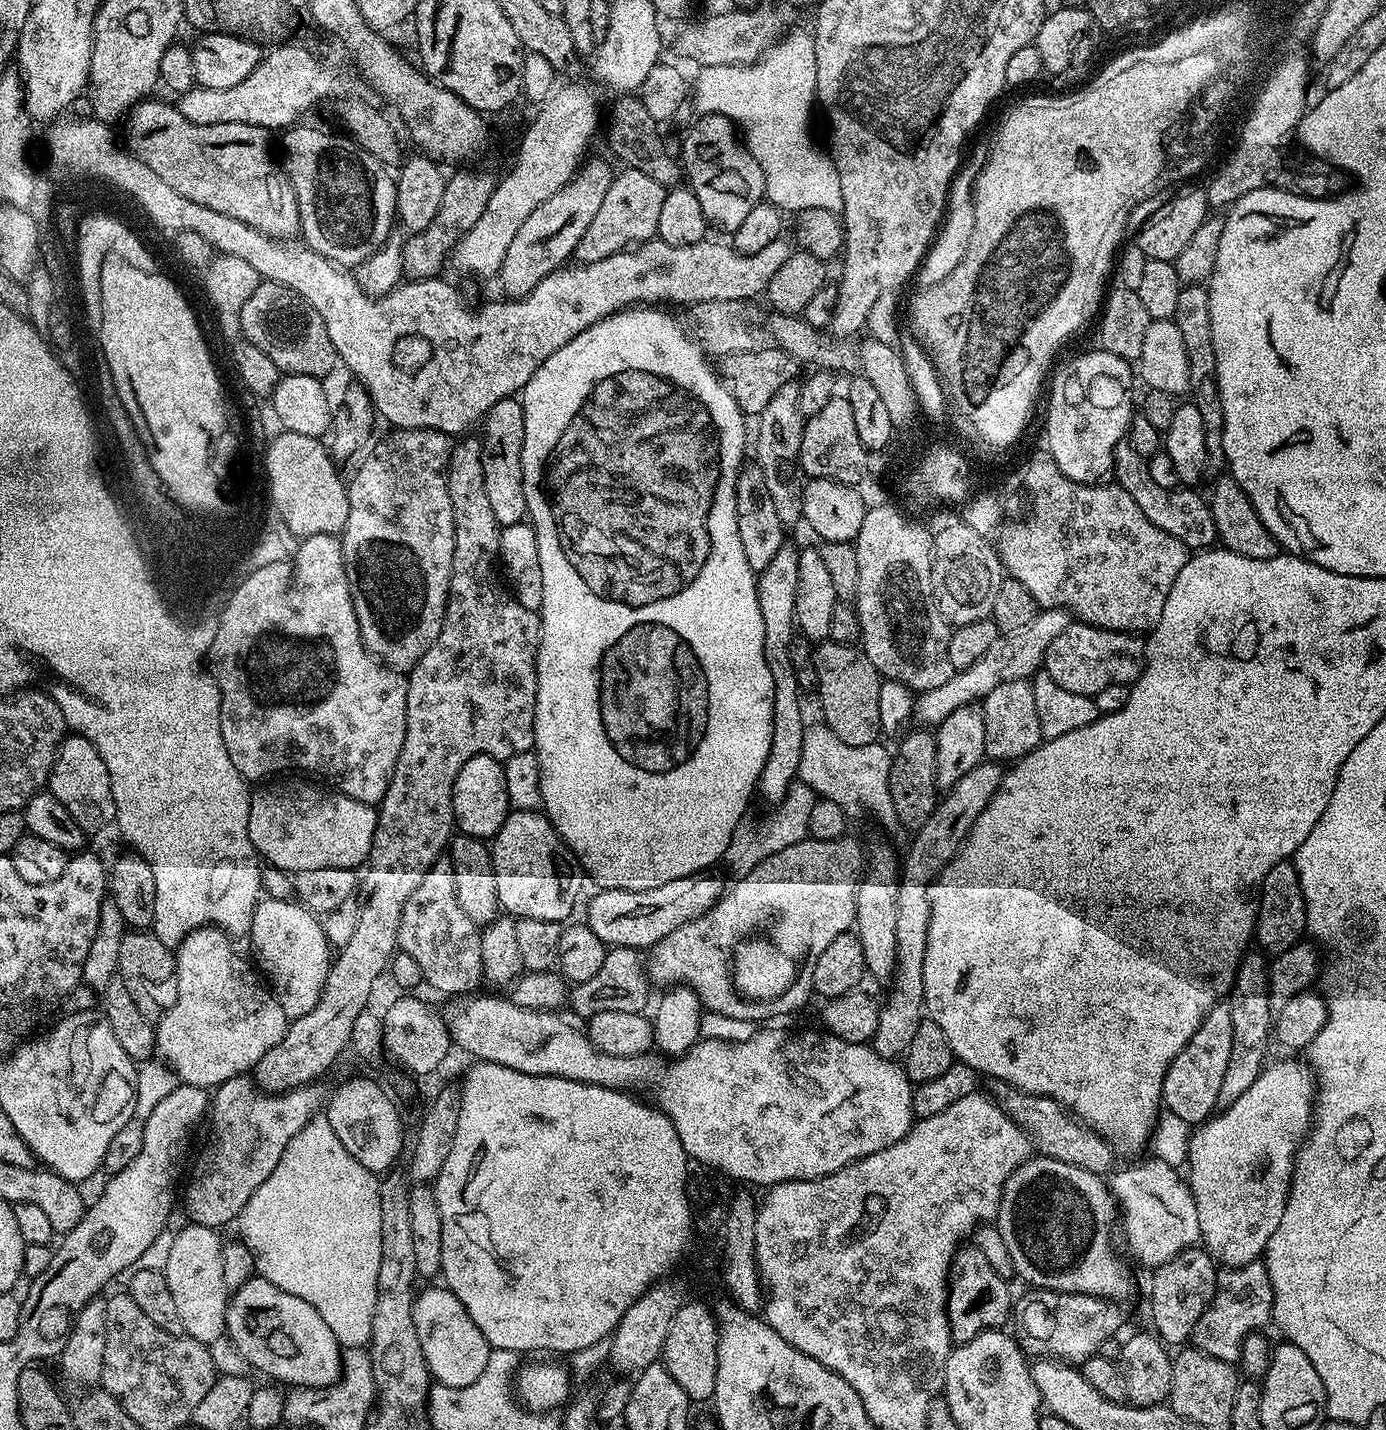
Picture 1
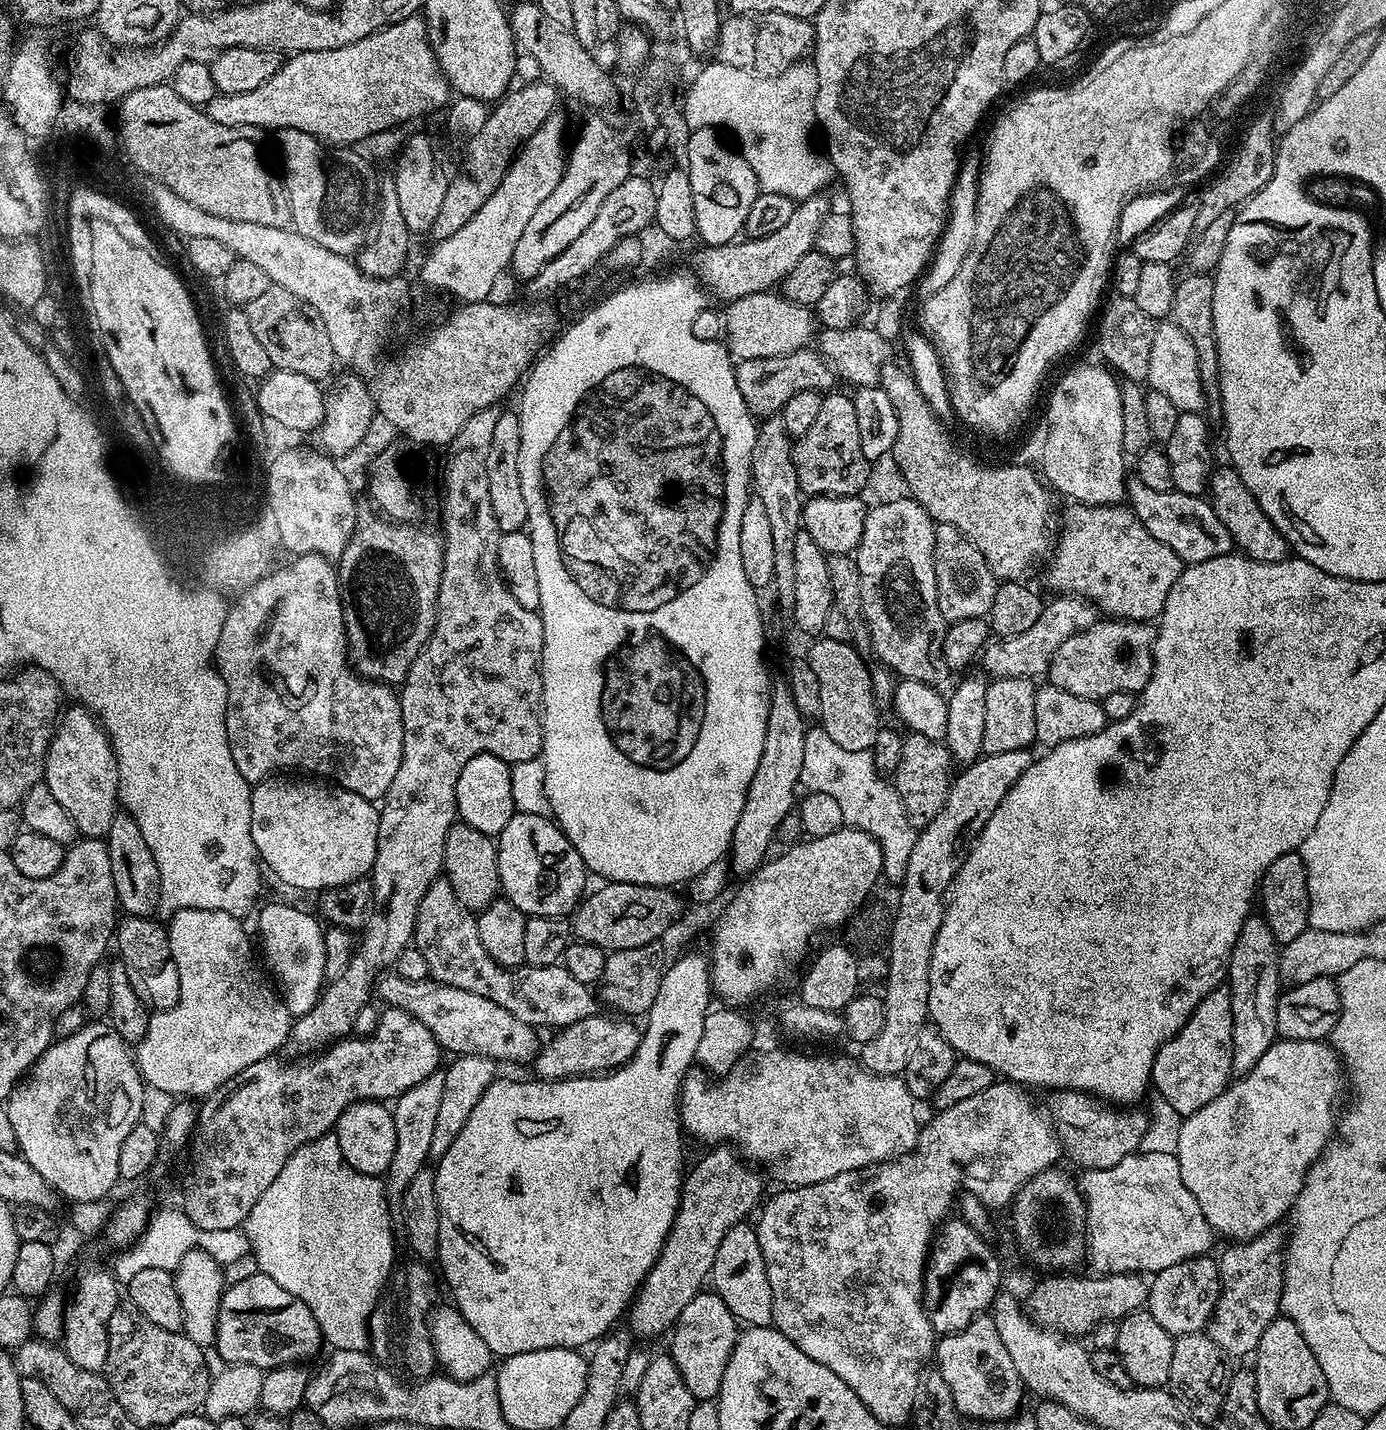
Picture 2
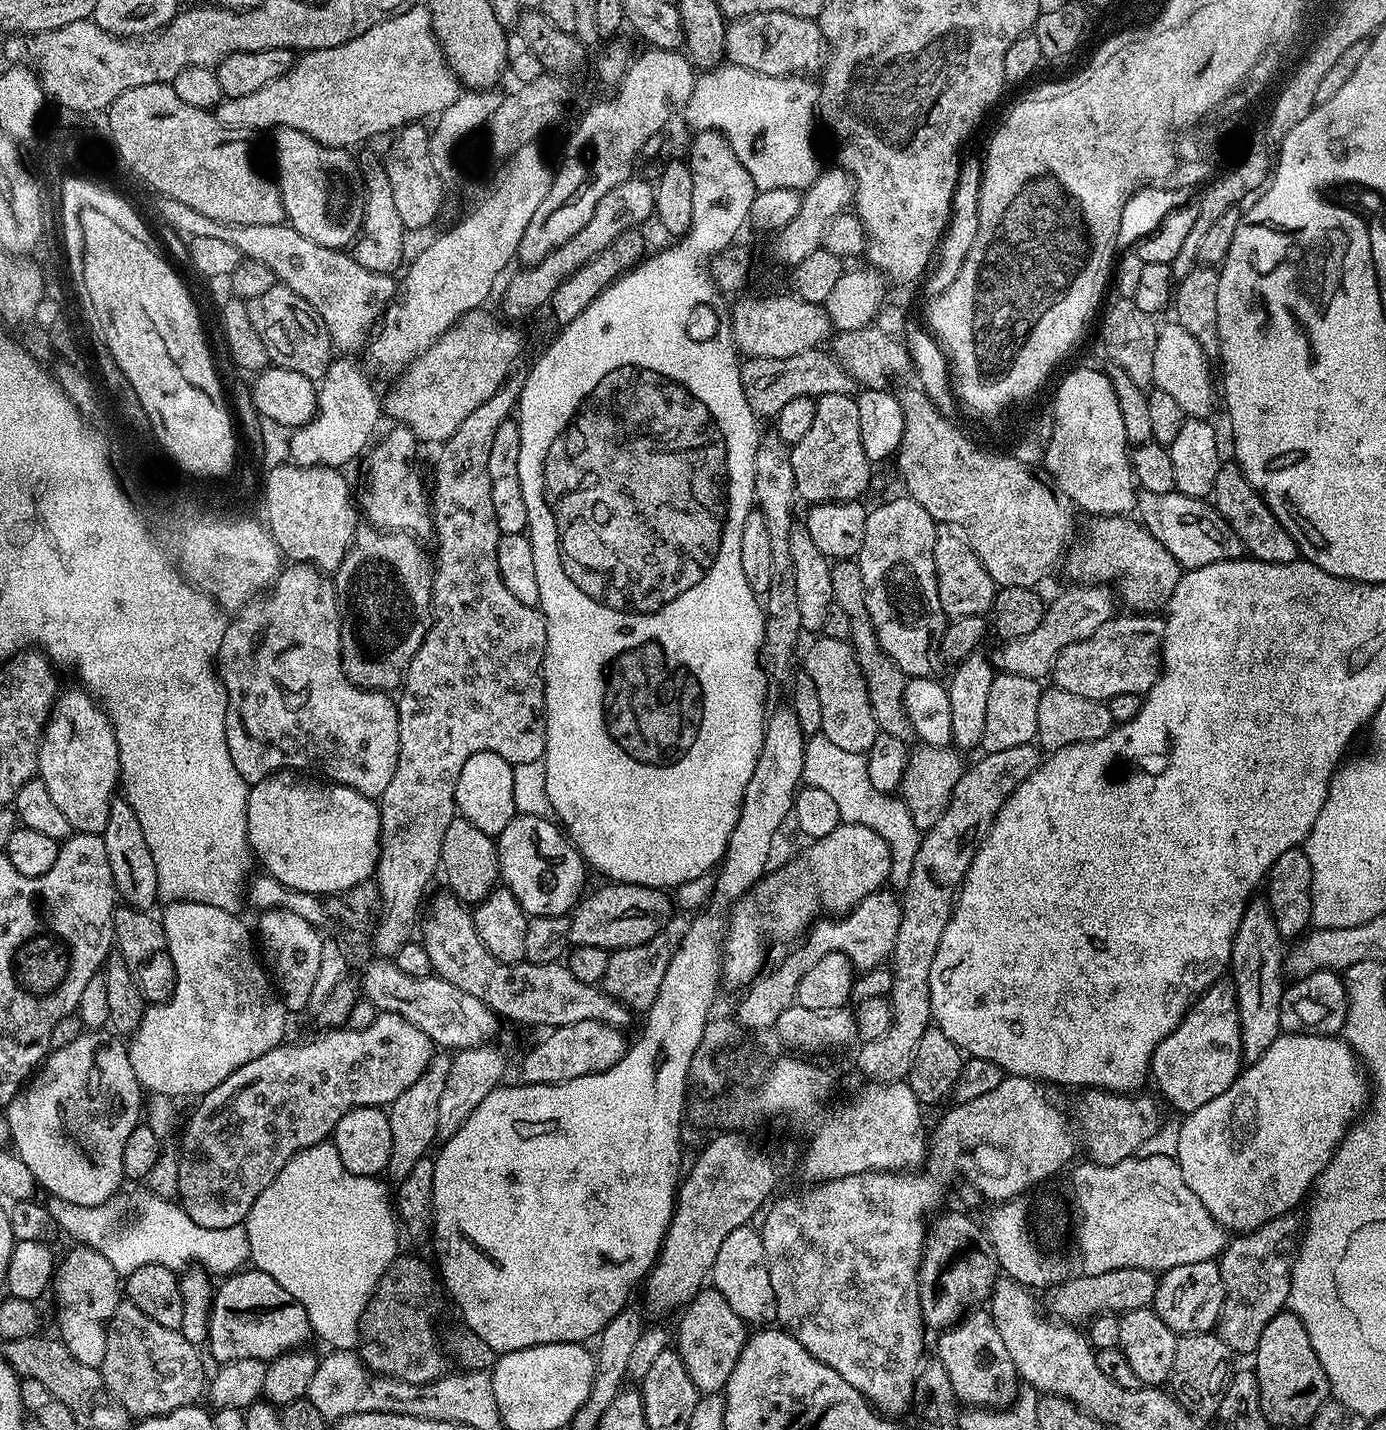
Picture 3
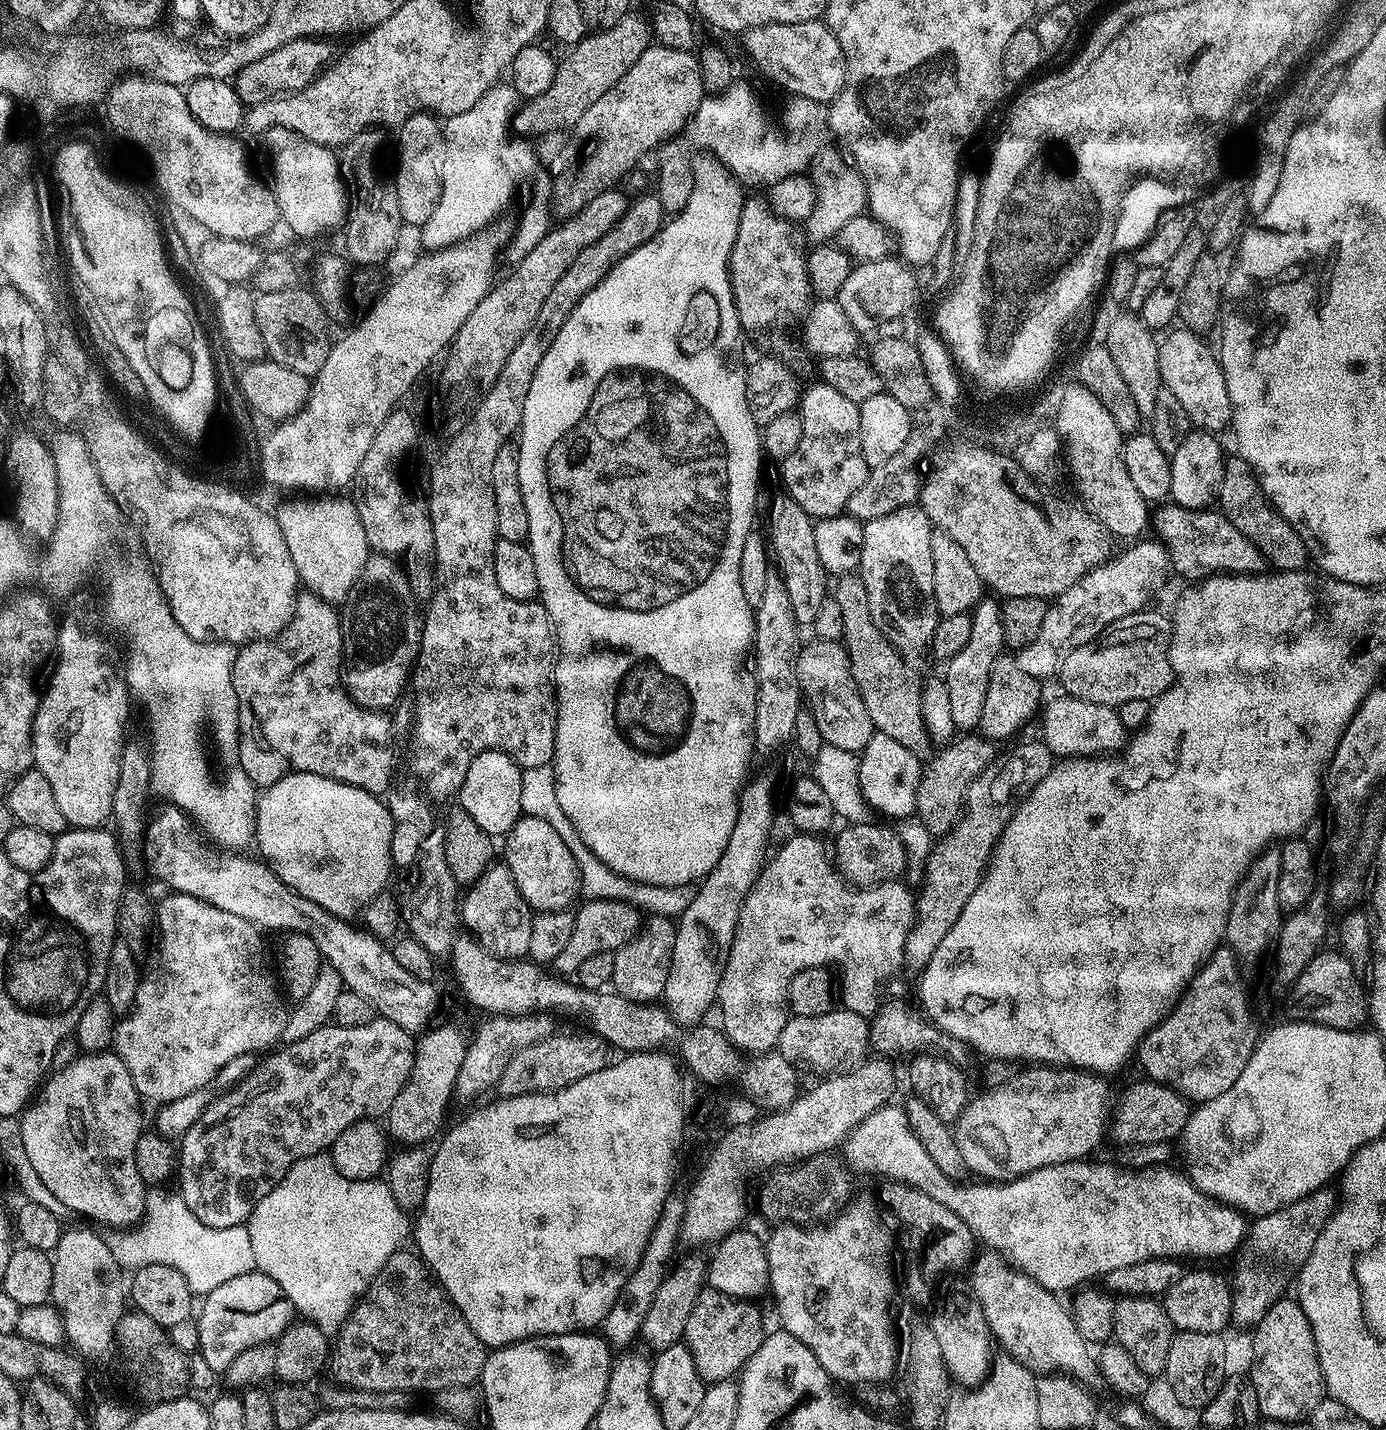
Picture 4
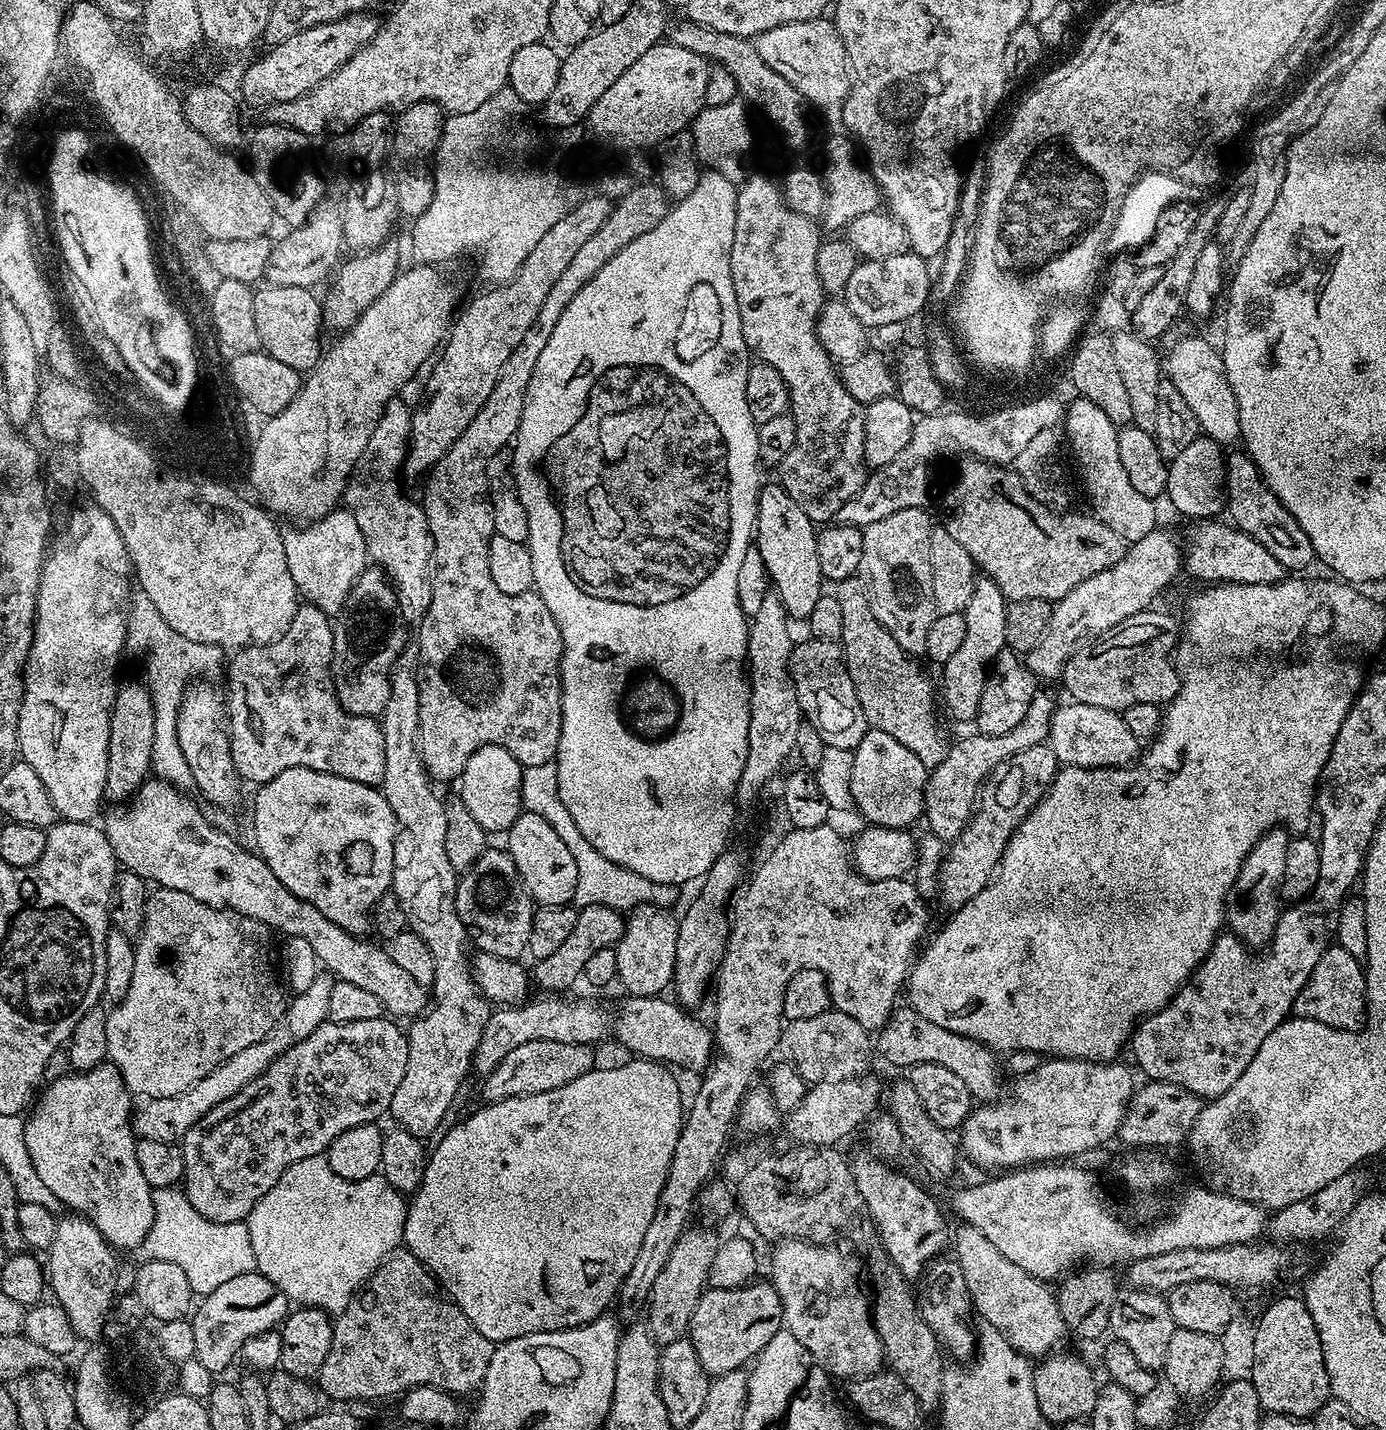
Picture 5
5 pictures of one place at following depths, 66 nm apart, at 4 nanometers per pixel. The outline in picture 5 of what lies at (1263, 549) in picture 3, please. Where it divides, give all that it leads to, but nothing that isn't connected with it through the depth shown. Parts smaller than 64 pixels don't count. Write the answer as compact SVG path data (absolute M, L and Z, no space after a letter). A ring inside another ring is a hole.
M1229 451L1224 461L1224 490L1226 493L1226 512L1229 512L1231 523L1243 530L1254 542L1266 546L1278 562L1289 573L1300 574L1316 560L1316 551L1302 526L1282 506L1282 502L1268 488L1264 476L1247 451Z

